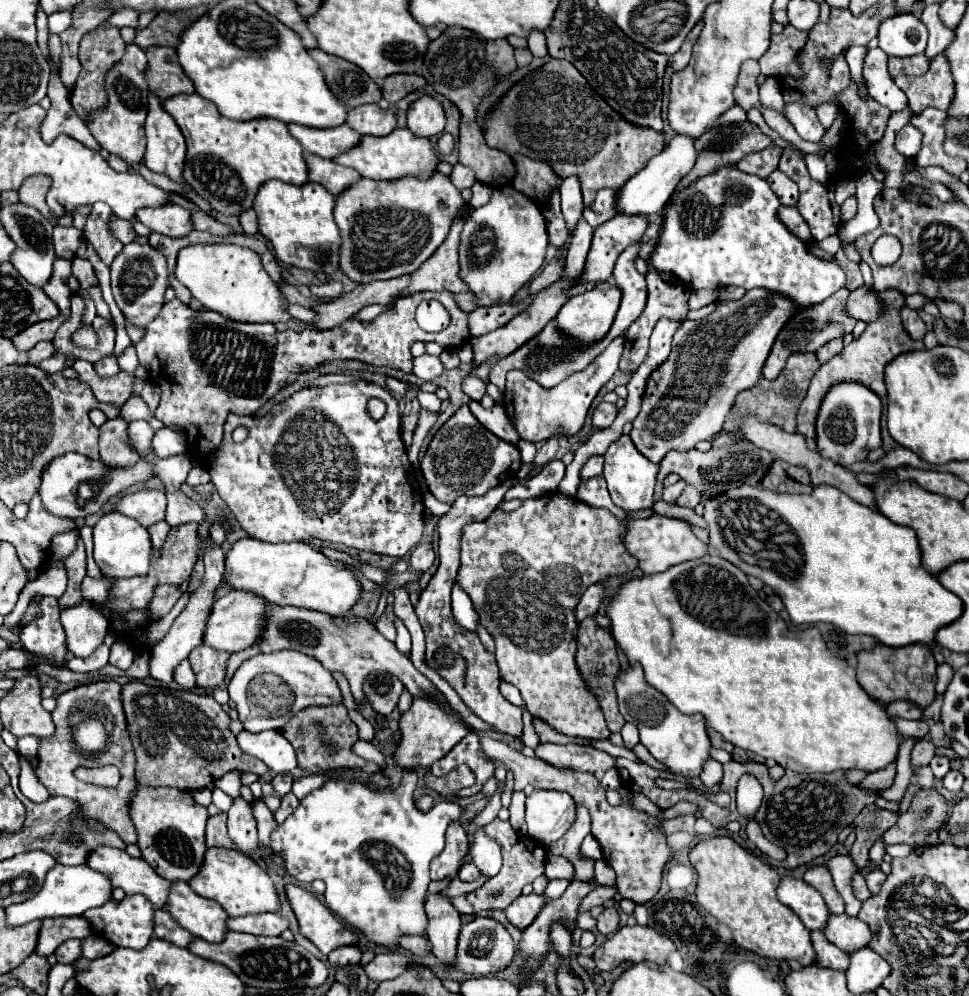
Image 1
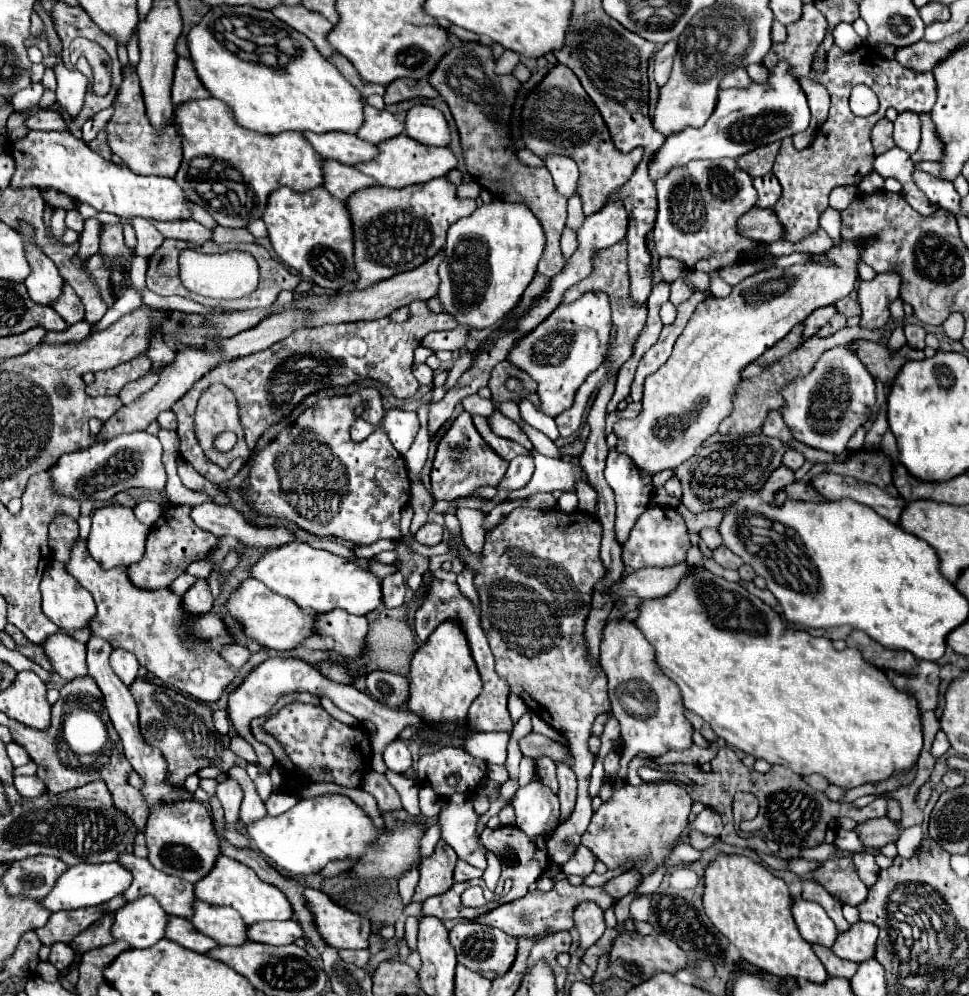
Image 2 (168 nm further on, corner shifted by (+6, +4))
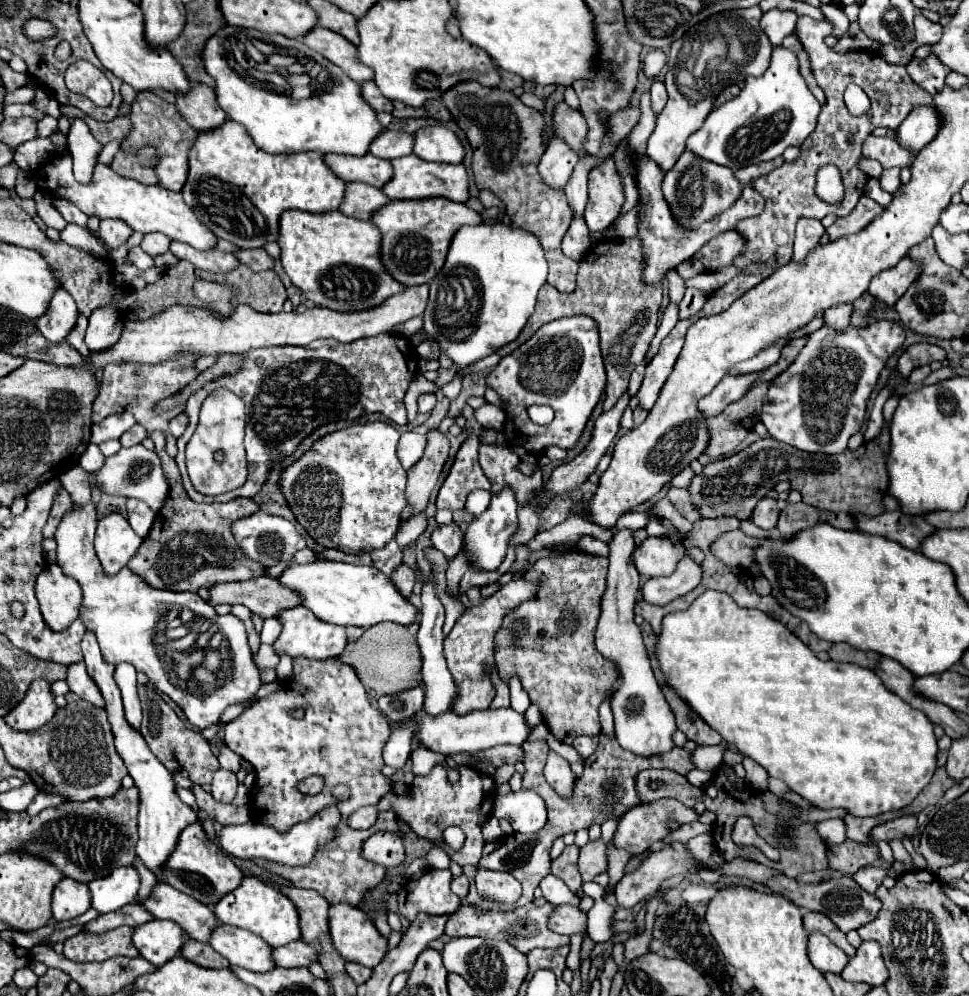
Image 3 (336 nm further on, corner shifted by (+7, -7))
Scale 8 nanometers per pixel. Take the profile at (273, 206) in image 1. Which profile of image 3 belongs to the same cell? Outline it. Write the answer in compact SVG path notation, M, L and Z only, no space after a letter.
M284 211L280 217L280 263L292 285L302 289L306 299L320 307L334 311L362 311L376 307L388 295L404 291L404 285L394 281L380 263L380 231L370 221L352 219L340 211L326 211L324 215L308 215L306 211Z

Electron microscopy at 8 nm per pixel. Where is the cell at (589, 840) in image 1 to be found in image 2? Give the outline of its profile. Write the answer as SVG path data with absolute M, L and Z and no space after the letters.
M579 846L577 852L573 854L573 858L563 866L563 872L585 878L593 872L593 864L595 864L595 856L591 856L591 852L585 850L585 846Z

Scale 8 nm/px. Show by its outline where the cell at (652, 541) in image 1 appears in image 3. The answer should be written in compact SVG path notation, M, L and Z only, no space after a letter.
M646 537L634 551L632 559L640 575L666 577L672 575L676 563L684 557L682 543L672 543L668 537Z

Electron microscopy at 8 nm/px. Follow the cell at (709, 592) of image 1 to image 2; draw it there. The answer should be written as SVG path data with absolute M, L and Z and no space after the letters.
M691 570L681 584L677 586L675 592L671 592L665 598L655 598L655 600L645 600L639 606L639 618L635 620L639 630L645 634L645 638L651 642L655 648L655 660L657 666L661 668L663 674L667 674L681 690L681 702L687 710L695 712L701 716L705 722L711 724L715 734L723 738L727 744L735 746L737 750L751 754L753 758L763 758L769 764L781 764L793 770L799 776L809 776L809 774L821 774L827 782L841 786L845 790L861 786L861 784L877 784L887 778L891 778L895 772L909 772L915 764L917 758L923 750L923 726L921 726L921 712L917 706L917 700L901 690L897 690L885 676L885 672L873 664L867 664L857 648L845 648L845 650L835 650L831 640L827 638L815 638L807 634L805 630L793 628L791 624L785 624L777 612L773 612L763 600L757 596L749 594L745 588L741 588L737 582L727 582L725 578L719 578L711 574L709 570L705 572L695 572Z

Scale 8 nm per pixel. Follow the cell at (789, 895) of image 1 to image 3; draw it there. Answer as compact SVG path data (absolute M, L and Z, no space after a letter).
M812 931L808 935L808 957L812 965L822 973L826 971L840 973L848 961L844 951L832 945L832 941L826 935L820 935L820 931Z

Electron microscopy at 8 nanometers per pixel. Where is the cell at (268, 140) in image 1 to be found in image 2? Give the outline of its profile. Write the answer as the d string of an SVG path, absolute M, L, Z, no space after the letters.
M217 98L193 100L175 108L177 130L182 137L183 159L175 182L183 188L187 198L203 206L219 226L225 228L247 228L249 222L263 216L267 198L281 186L287 186L295 192L307 192L323 186L323 158L313 150L309 140L301 132L283 132L281 136L261 136L249 132L235 122L233 110Z

